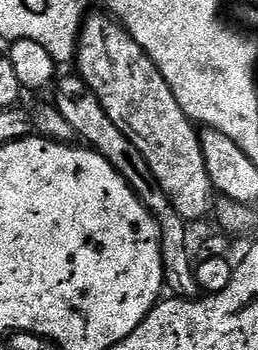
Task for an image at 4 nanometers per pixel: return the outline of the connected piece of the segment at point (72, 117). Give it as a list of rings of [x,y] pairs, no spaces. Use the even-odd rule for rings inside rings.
[[[62,76],[55,85],[55,98],[53,103],[58,111],[67,119],[67,123],[75,128],[78,136],[90,147],[95,148],[98,153],[104,155],[108,162],[119,171],[119,175],[125,179],[128,185],[140,195],[141,202],[152,211],[153,217],[160,225],[160,251],[163,255],[164,277],[166,290],[174,297],[181,300],[198,300],[202,294],[198,286],[197,276],[193,258],[189,253],[187,241],[188,224],[182,219],[166,193],[159,187],[158,181],[151,174],[147,166],[147,159],[143,153],[131,143],[123,131],[112,123],[110,116],[104,111],[98,97],[80,76]]]

